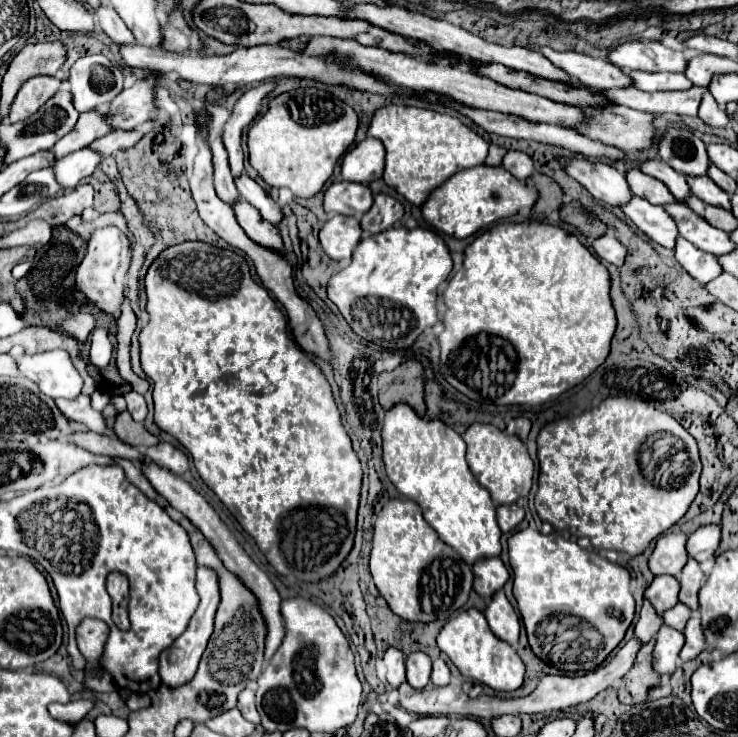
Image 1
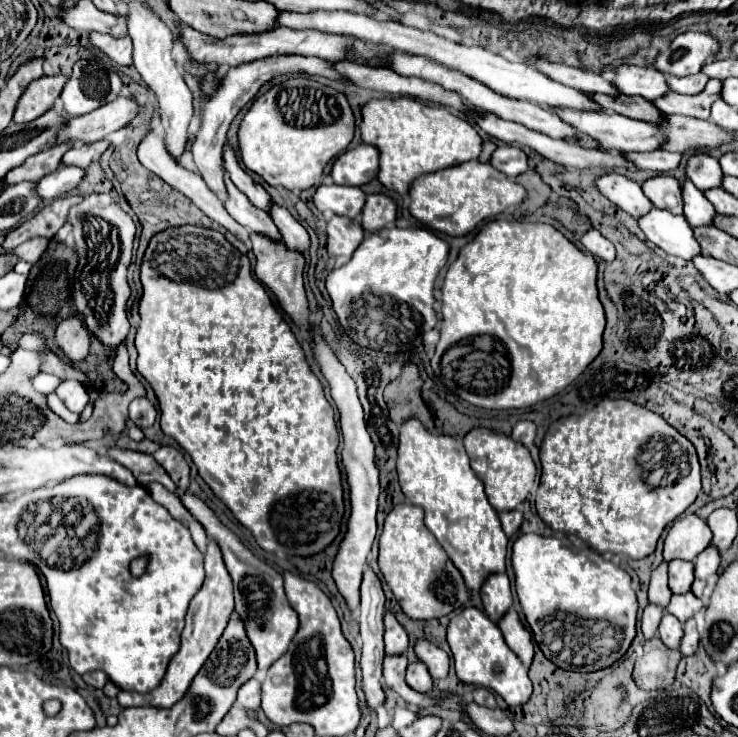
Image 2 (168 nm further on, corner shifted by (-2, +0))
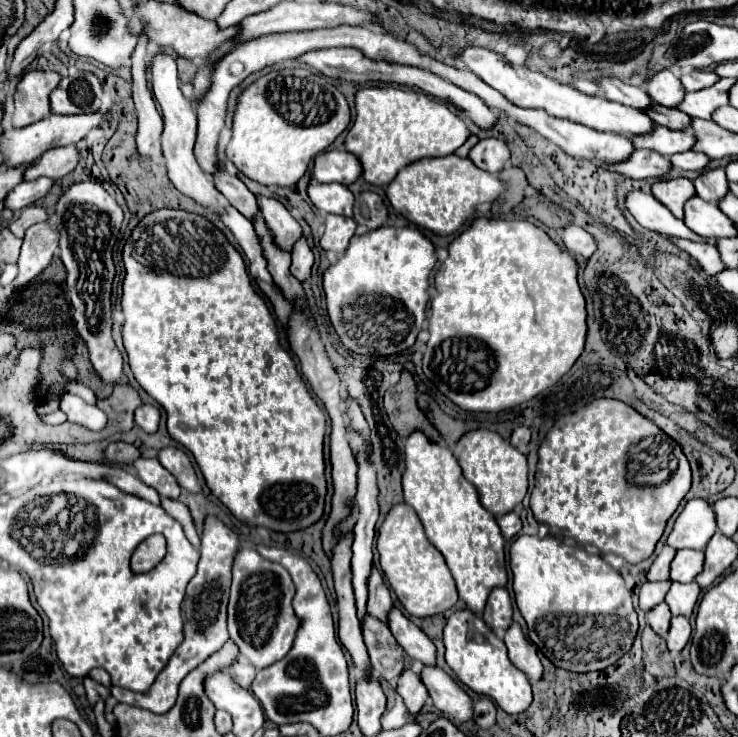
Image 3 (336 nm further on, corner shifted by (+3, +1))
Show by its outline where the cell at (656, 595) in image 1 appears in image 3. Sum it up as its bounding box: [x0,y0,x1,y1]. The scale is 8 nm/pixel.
[670,550,704,582]

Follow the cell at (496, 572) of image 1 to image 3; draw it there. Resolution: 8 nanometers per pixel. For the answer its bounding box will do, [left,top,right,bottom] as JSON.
[484,588,512,632]

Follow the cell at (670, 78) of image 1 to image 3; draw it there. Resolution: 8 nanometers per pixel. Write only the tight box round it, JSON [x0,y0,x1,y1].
[680,70,720,92]

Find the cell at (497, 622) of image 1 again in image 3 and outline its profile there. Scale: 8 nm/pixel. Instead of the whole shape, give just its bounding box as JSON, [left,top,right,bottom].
[504,622,544,682]

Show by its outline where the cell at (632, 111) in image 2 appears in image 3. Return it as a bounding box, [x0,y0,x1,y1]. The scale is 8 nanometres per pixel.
[646,106,692,130]

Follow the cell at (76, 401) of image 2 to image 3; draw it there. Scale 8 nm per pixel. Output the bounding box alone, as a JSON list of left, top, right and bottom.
[60,394,106,432]

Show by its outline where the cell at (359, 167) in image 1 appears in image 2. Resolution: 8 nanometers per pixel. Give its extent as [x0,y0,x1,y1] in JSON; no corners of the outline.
[331,143,379,187]

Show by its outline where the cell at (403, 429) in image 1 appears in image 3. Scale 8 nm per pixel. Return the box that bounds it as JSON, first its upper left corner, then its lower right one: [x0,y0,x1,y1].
[402,432,508,618]

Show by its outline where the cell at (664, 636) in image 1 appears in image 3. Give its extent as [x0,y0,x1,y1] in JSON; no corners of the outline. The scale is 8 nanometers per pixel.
[646,602,672,636]

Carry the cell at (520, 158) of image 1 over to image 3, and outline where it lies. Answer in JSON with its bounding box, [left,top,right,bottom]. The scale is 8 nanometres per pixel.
[468,138,510,174]

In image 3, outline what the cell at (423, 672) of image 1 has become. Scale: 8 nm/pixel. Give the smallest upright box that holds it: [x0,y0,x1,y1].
[396,670,428,714]

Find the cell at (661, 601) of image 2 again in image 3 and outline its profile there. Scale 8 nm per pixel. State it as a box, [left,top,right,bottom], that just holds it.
[648,546,676,582]

